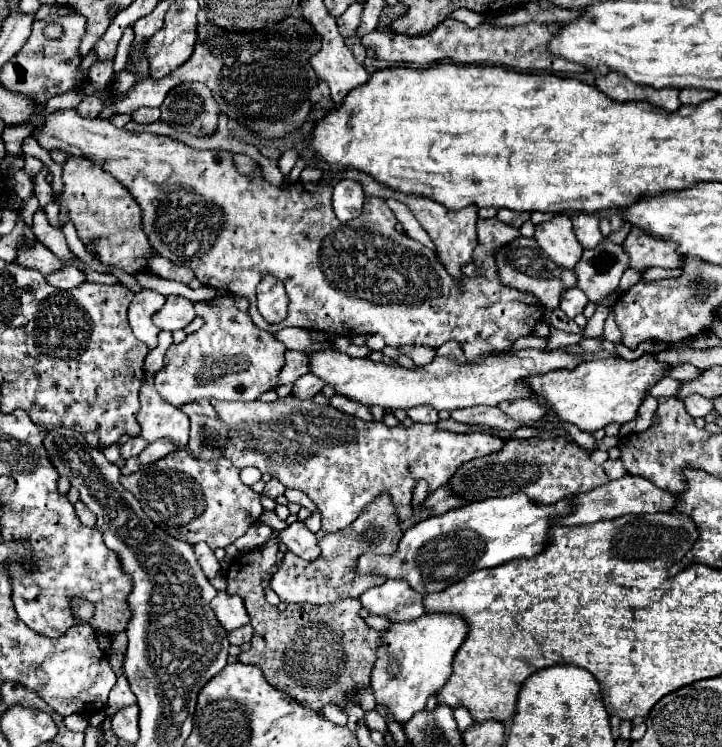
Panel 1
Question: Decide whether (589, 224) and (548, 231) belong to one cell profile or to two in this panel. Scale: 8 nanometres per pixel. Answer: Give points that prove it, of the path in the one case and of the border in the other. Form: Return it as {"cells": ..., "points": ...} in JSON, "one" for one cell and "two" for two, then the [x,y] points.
{"cells":"two","points":[[570,217],[573,223],[575,236],[577,237],[579,244],[581,244],[581,246],[584,248],[584,251]]}

